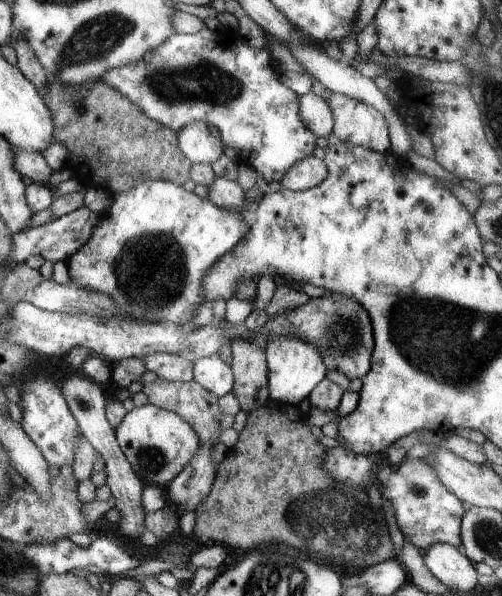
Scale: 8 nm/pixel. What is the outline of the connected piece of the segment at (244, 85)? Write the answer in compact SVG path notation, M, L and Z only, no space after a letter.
M205 27L199 30L196 34L173 34L167 41L163 42L163 45L156 47L153 51L147 52L140 62L136 64L129 64L115 68L114 70L108 70L103 76L101 81L109 84L112 88L121 92L127 99L130 99L135 105L138 105L146 114L149 119L155 120L157 123L163 124L165 127L170 127L176 133L185 127L188 123L194 121L205 122L209 126L215 126L219 131L219 138L223 145L237 149L241 151L239 155L239 163L244 163L249 167L255 169L261 176L264 177L268 183L272 181L281 181L283 176L287 173L290 167L294 166L295 162L305 159L306 157L313 156L313 150L317 148L315 141L317 136L312 134L307 126L303 123L300 116L299 98L294 91L291 91L288 87L285 87L279 81L279 74L276 75L275 71L271 69L271 53L269 48L263 48L255 50L244 42L236 31L212 31Z

